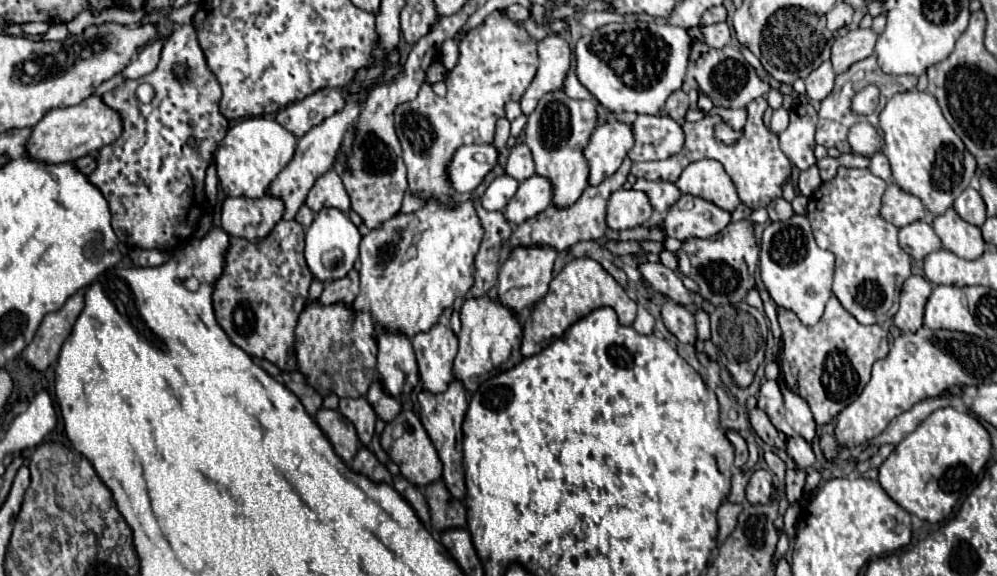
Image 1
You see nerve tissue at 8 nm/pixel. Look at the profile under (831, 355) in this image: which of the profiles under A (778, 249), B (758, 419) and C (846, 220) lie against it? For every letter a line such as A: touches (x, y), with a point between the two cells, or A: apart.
A: touches (815, 322)
B: apart
C: touches (852, 314)

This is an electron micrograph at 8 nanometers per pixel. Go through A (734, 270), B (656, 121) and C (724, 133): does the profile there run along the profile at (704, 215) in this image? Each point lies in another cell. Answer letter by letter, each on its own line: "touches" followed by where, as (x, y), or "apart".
A: touches (708, 237)
B: apart
C: apart

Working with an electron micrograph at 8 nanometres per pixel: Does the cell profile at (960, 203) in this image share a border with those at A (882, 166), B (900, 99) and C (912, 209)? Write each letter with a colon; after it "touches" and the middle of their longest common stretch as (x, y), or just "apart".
A: apart
B: touches (959, 194)
C: apart

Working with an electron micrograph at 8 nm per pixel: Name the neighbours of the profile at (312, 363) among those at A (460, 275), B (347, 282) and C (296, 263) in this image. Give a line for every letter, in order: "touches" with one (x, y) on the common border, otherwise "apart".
A: touches (368, 312)
B: touches (334, 302)
C: touches (295, 336)

